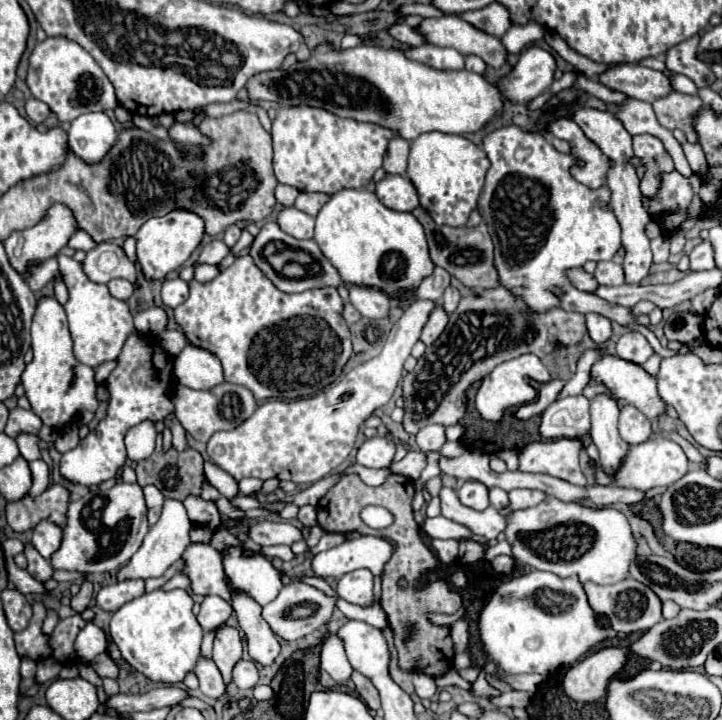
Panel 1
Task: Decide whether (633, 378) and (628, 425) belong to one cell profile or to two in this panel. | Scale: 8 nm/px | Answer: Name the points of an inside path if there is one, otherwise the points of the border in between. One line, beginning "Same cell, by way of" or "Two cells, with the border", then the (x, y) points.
Two cells, with the border (623, 404), (631, 404), (632, 406), (637, 407), (639, 411), (642, 411), (652, 421), (652, 426), (654, 428)

